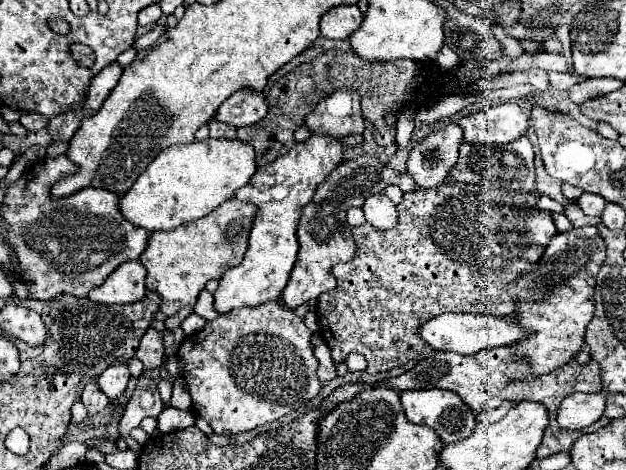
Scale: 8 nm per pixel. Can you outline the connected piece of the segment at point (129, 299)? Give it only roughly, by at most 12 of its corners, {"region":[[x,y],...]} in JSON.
{"region":[[139,261],[123,263],[89,299],[109,305],[147,295]]}

